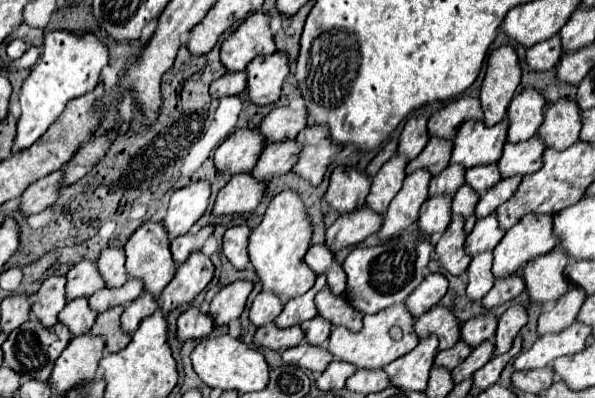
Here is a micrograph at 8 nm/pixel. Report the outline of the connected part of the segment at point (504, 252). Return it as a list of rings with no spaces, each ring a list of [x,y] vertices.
[[[526,215],[512,229],[506,231],[504,239],[494,249],[494,277],[510,277],[518,273],[532,257],[546,255],[558,245],[552,235],[550,215]]]

